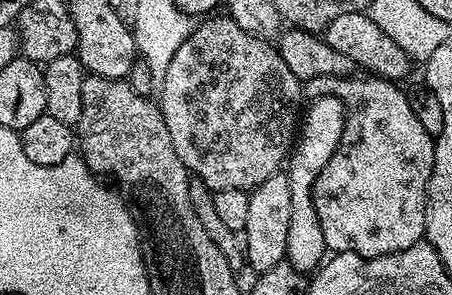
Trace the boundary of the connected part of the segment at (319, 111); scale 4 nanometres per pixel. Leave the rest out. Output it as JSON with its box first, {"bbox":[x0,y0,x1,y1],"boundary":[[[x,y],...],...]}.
{"bbox":[285,96,345,274],"boundary":[[[321,96],[318,100],[312,101],[308,105],[309,109],[304,109],[303,119],[299,124],[299,131],[295,136],[295,143],[292,145],[291,151],[287,157],[287,175],[289,178],[289,194],[290,194],[290,206],[291,206],[291,220],[287,222],[287,248],[285,250],[285,260],[291,266],[295,266],[299,271],[309,274],[314,271],[326,259],[327,249],[325,246],[325,239],[323,238],[323,226],[319,226],[319,216],[315,214],[315,208],[313,206],[313,183],[315,182],[315,178],[319,176],[321,171],[323,170],[323,166],[327,164],[329,159],[331,158],[331,154],[335,152],[337,149],[337,143],[339,142],[339,138],[343,138],[343,126],[345,125],[345,103],[339,99],[337,96]]]}

